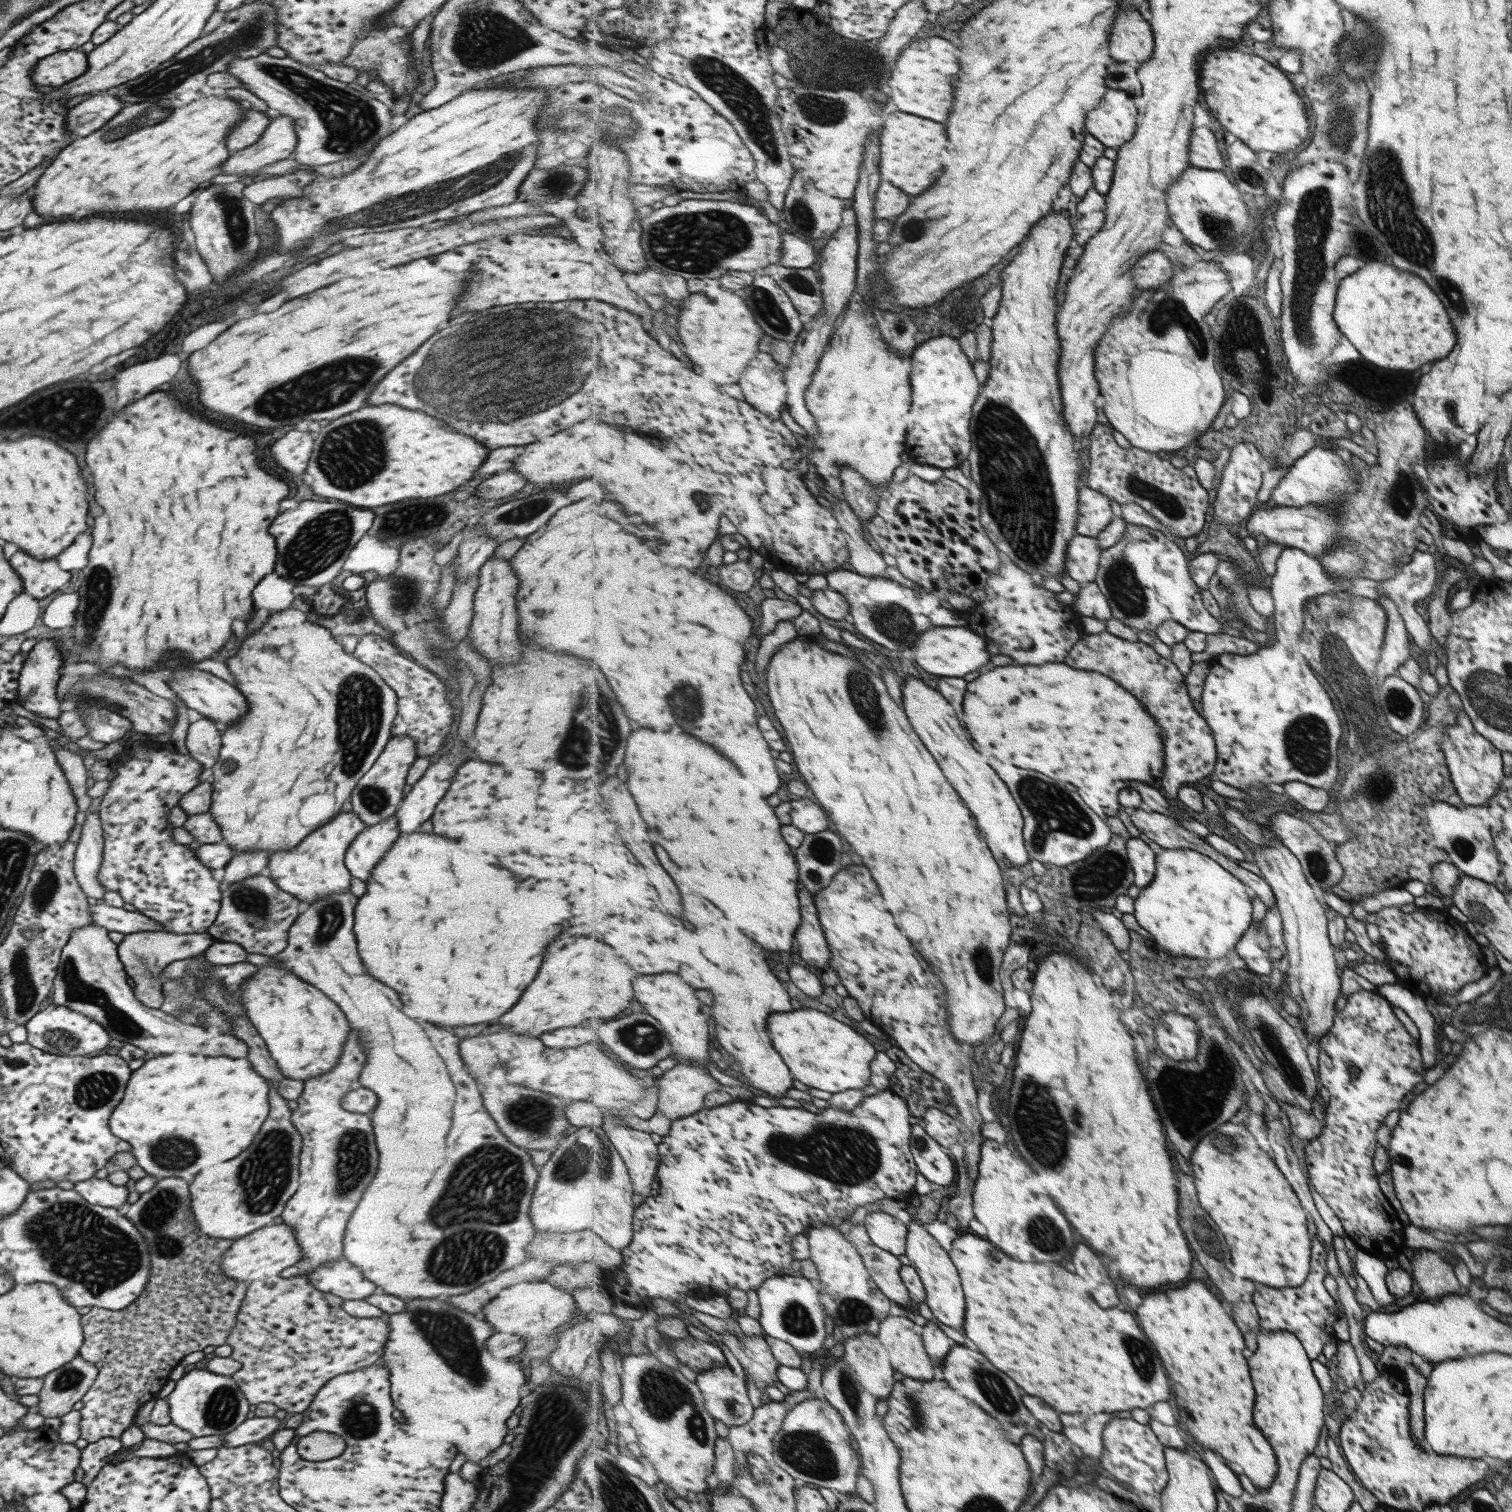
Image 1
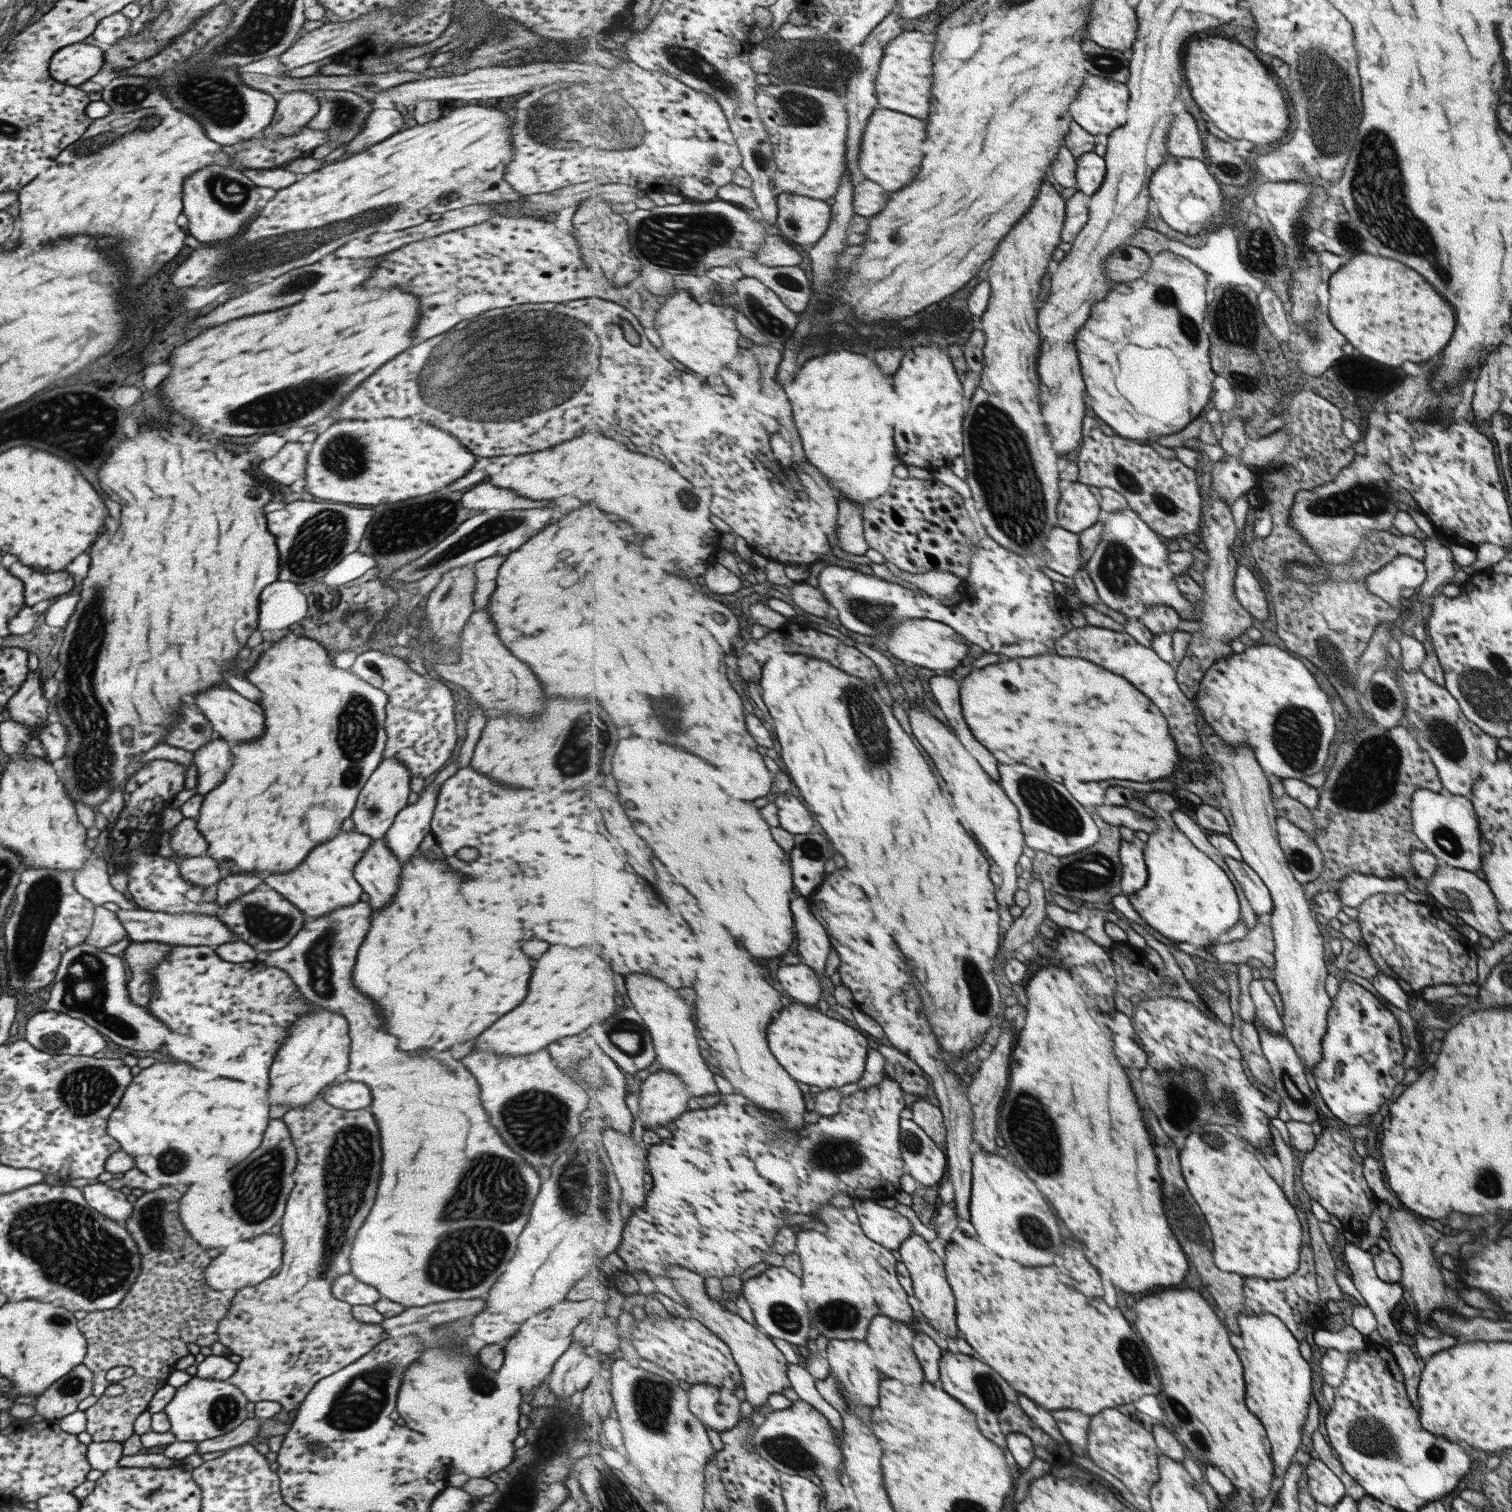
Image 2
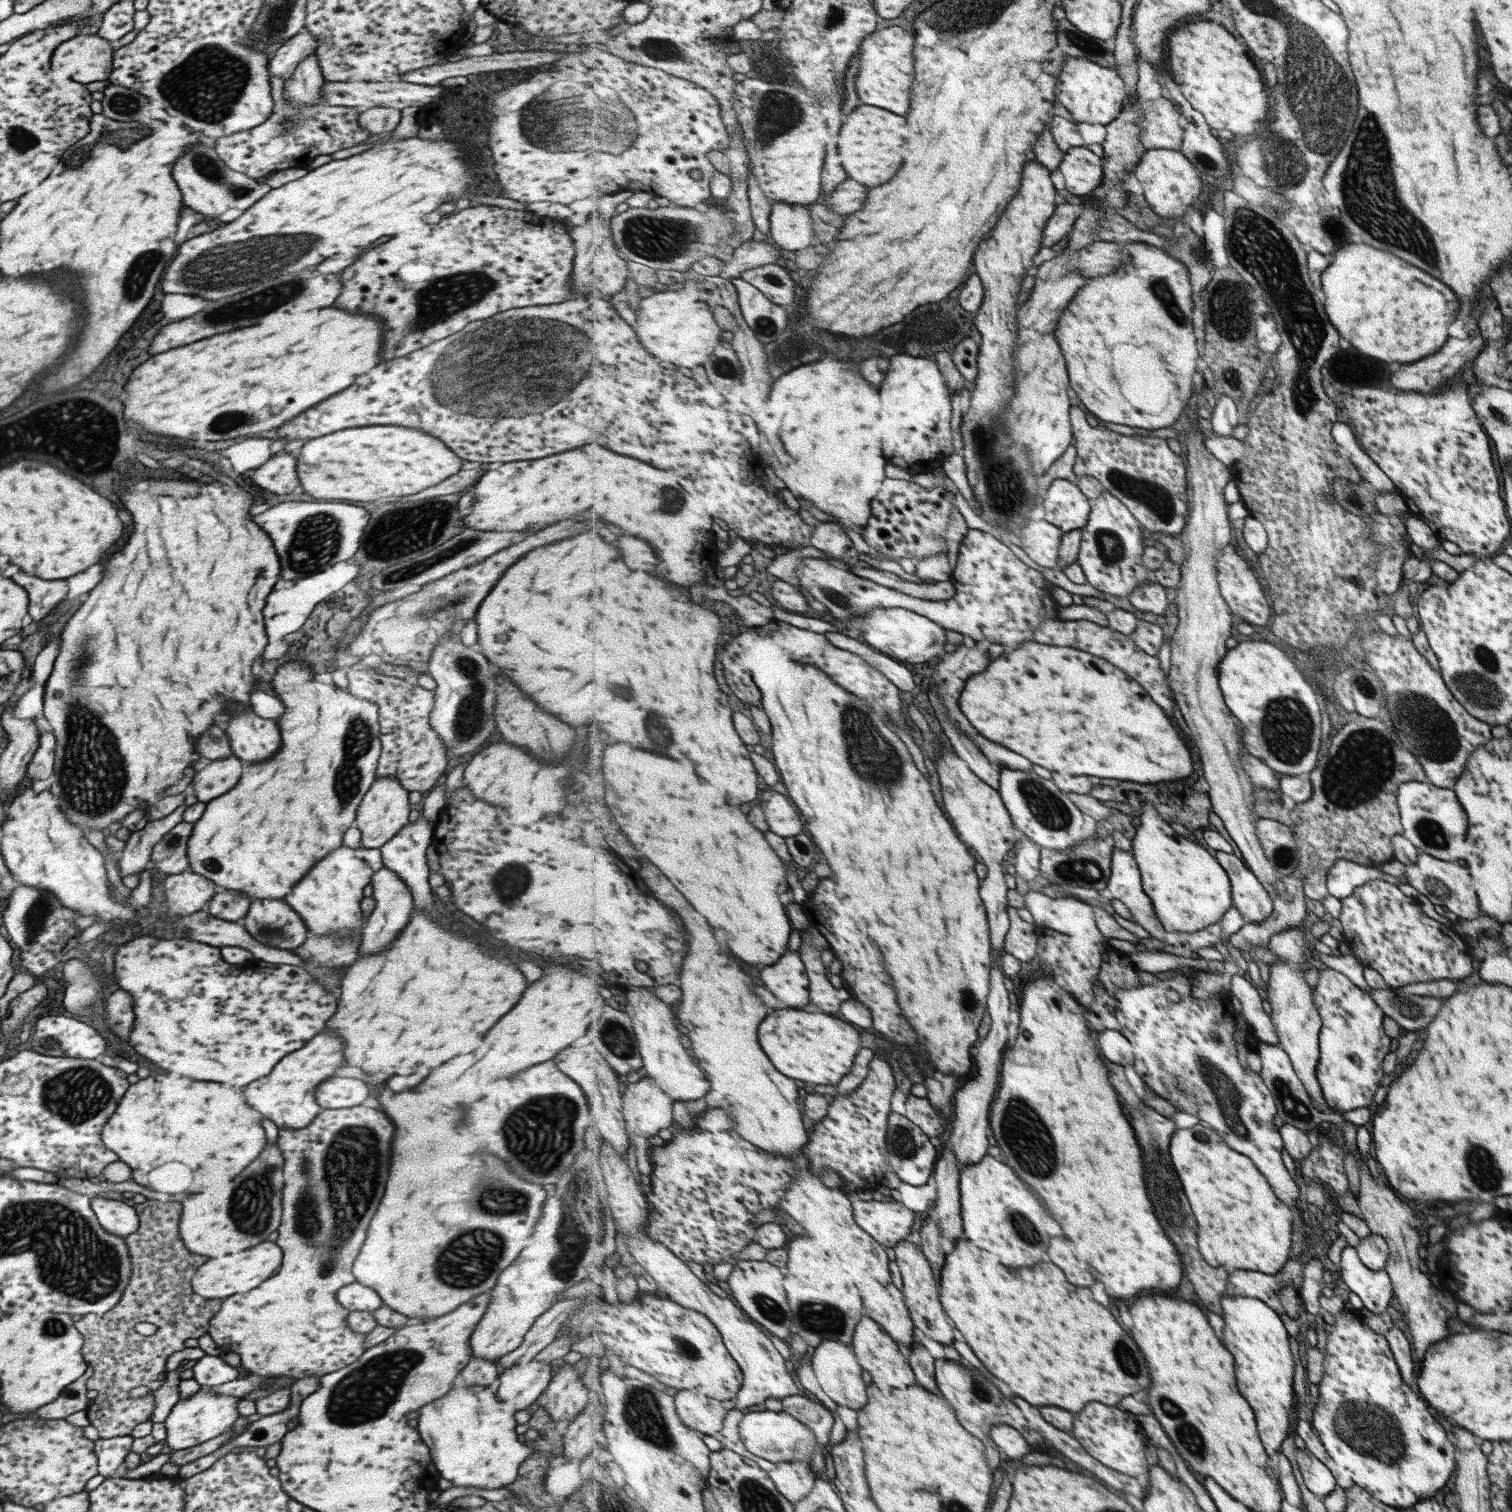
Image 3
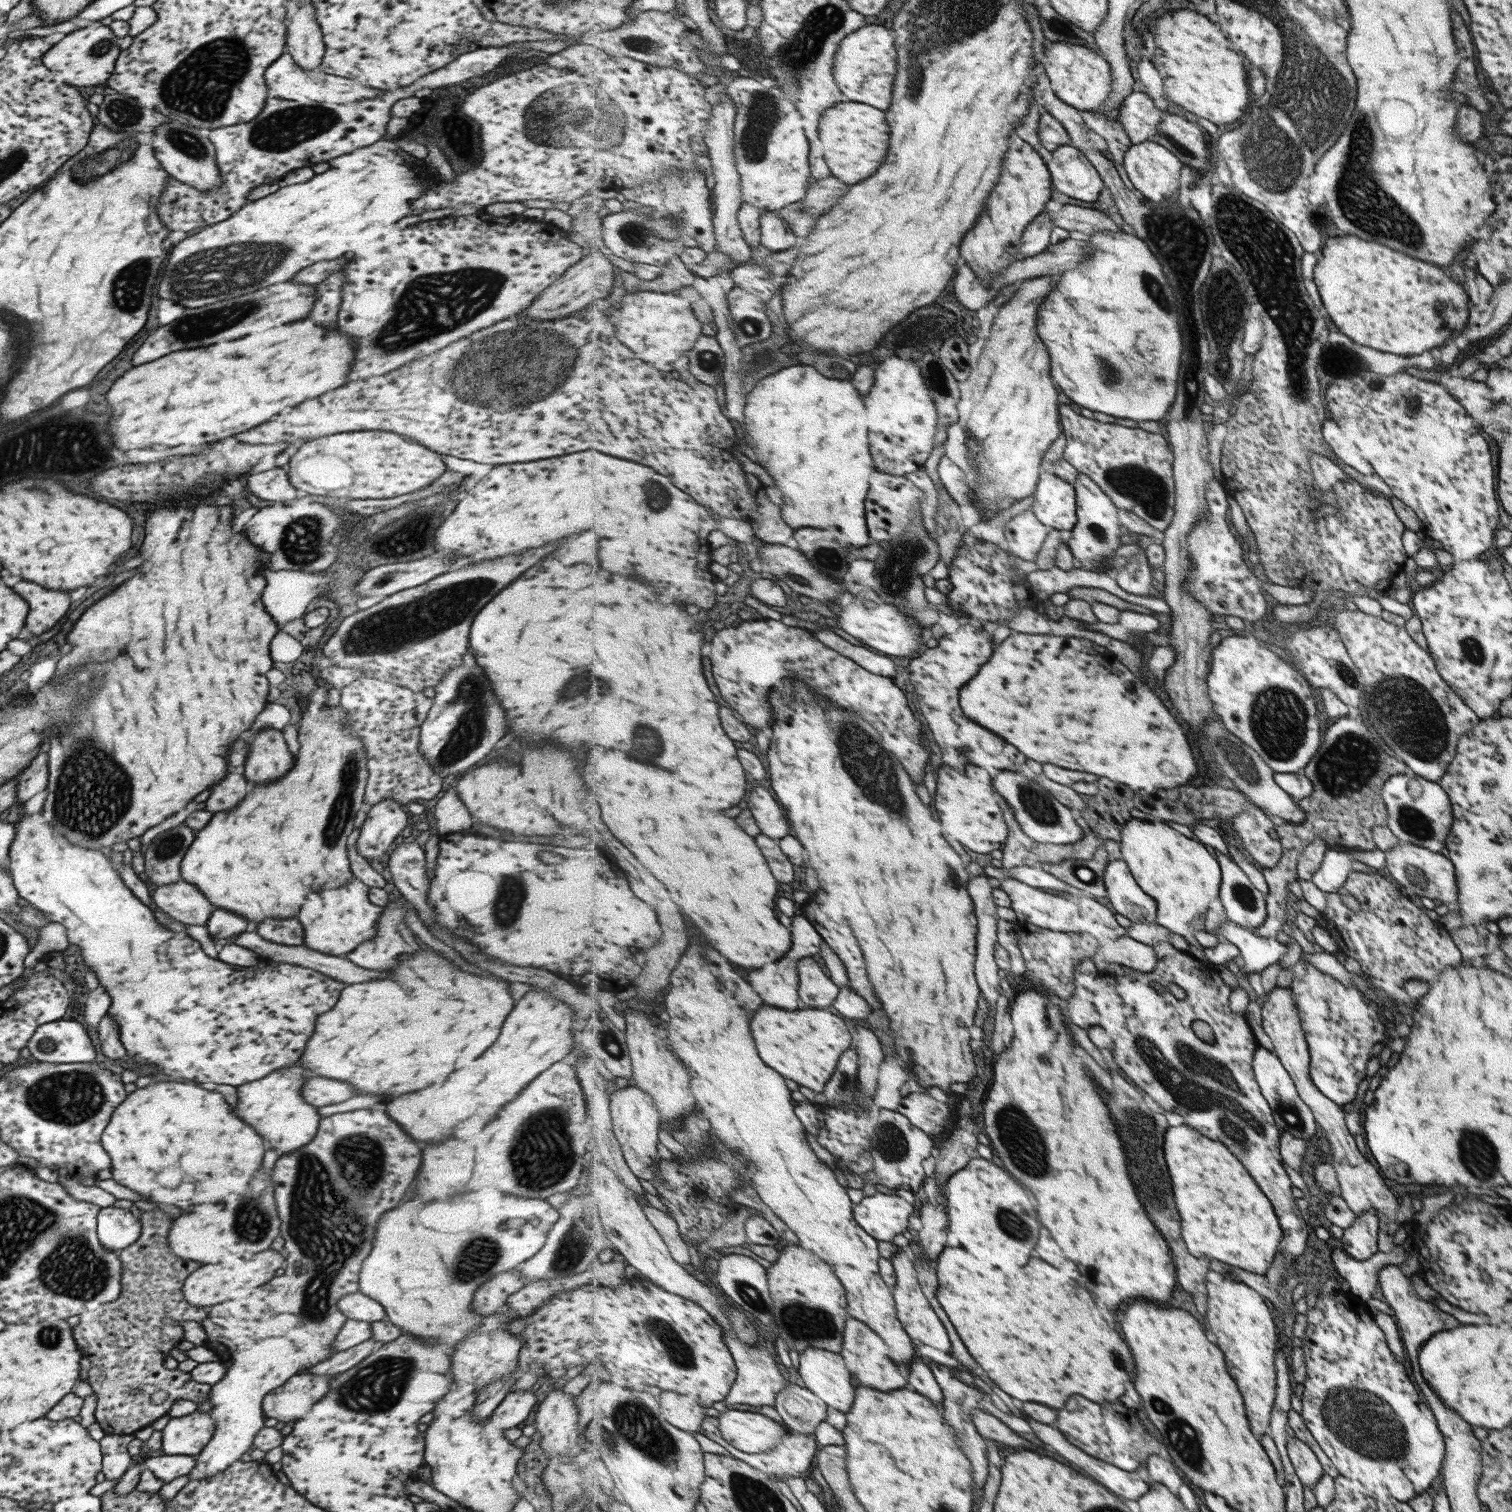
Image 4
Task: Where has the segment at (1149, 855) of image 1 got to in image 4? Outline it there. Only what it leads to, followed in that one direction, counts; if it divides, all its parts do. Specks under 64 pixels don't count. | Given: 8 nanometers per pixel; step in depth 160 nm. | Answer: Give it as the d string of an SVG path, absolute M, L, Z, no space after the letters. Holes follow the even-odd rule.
M1115 860L1107 866L1105 878L1108 898L1116 912L1131 922L1155 923L1158 902L1142 889L1125 860Z

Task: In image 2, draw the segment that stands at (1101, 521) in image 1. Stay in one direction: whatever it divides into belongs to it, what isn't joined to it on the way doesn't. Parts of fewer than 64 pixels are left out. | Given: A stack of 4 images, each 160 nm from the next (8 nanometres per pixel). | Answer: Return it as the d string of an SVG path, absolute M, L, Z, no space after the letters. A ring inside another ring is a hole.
M1077 480L1067 484L1064 496L1058 506L1060 528L1072 531L1074 534L1083 533L1100 521L1103 508L1100 499L1091 492L1089 485Z

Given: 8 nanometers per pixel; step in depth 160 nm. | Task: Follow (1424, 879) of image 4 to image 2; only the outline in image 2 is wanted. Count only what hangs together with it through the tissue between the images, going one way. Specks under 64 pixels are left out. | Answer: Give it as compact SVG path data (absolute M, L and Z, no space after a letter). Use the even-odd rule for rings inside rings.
M1437 862L1433 876L1427 880L1427 890L1439 904L1445 908L1452 908L1456 916L1461 918L1464 924L1471 926L1478 934L1487 936L1489 940L1495 942L1507 934L1499 924L1499 912L1497 912L1497 902L1490 886L1483 877L1473 874L1471 871L1457 869Z

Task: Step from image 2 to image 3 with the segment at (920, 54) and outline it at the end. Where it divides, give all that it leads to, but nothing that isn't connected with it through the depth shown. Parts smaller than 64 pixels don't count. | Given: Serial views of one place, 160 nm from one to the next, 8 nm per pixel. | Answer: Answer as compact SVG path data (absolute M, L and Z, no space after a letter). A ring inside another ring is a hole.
M889 26L872 32L865 38L859 52L853 56L853 61L860 64L856 78L857 92L865 104L879 106L895 114L906 116L912 109L911 84L915 82L916 57L913 54L915 49L916 38L913 32L903 30L901 26Z

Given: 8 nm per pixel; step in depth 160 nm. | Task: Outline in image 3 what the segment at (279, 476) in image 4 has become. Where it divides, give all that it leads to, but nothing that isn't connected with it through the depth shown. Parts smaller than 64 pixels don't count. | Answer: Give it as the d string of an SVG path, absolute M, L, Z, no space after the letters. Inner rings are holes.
M281 450L251 471L253 474L249 474L249 478L267 492L289 494L300 484L296 475L296 457L296 453Z

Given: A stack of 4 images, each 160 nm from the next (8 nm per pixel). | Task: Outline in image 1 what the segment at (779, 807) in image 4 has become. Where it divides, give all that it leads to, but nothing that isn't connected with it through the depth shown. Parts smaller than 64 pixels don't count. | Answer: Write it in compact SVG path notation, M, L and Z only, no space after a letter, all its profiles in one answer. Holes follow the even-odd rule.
M803 797L801 799L792 798L791 804L793 805L791 811L793 826L800 828L806 834L817 834L825 830L831 830L829 828L829 826L832 826L829 824L831 820L829 820L826 810L821 808L818 803Z

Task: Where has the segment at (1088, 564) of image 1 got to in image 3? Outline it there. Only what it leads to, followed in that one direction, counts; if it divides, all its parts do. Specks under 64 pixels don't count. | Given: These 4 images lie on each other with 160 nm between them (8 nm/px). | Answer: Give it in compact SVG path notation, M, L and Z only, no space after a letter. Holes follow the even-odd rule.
M1044 518L1031 521L1018 537L1023 550L1035 563L1057 569L1060 566L1060 548L1065 534L1061 528Z

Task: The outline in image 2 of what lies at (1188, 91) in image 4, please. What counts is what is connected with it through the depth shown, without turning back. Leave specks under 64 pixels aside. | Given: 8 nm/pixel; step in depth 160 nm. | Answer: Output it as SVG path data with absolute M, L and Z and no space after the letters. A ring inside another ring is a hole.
M1219 36L1203 38L1193 37L1185 48L1185 70L1193 100L1230 137L1273 146L1289 128L1289 112L1275 76L1265 70L1249 48Z

